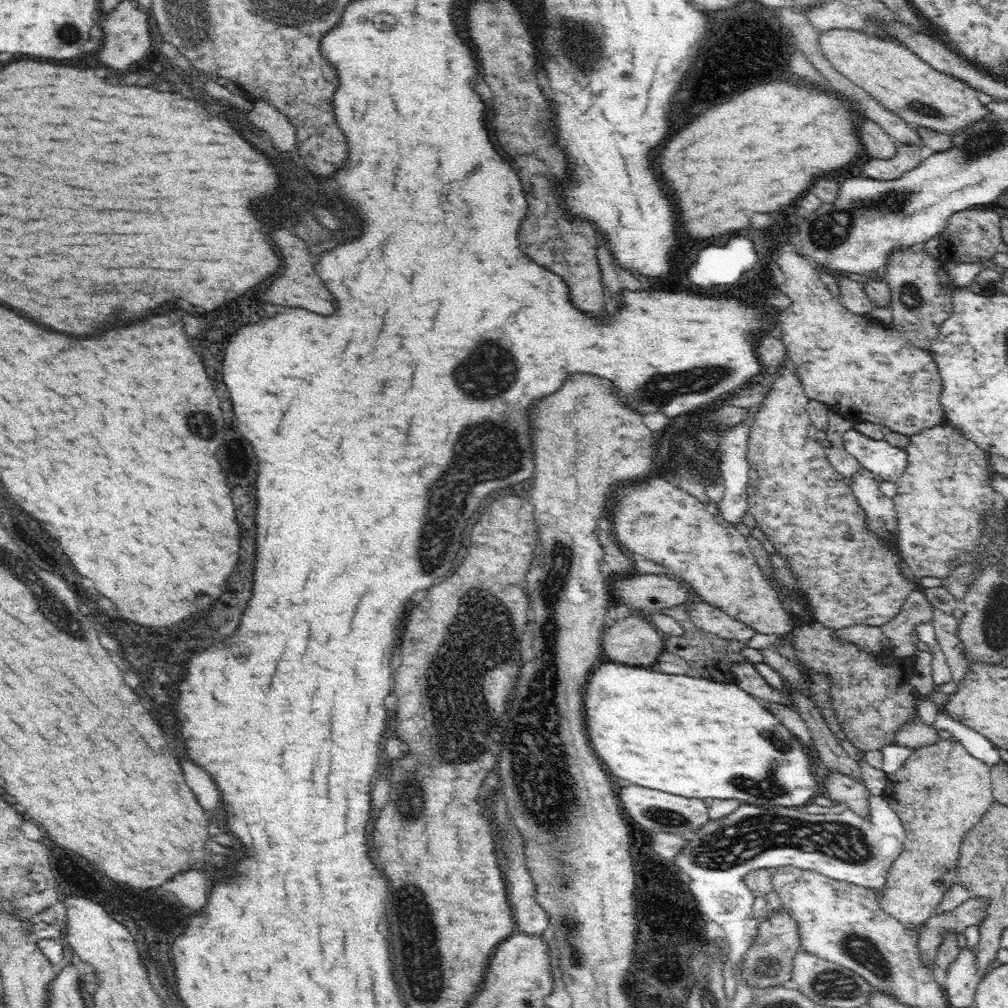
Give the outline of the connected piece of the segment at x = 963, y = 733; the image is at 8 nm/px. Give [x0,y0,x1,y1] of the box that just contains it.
[933,710,1002,766]

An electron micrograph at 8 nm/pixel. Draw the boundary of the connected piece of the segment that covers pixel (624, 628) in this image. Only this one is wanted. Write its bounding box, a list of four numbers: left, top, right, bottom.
[602,616,665,668]

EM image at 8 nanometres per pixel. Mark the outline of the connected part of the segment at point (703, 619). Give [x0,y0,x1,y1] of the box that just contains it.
[688,599,757,642]

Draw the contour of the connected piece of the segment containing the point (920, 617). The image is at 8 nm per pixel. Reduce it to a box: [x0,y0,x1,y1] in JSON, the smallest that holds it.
[882,589,934,658]

